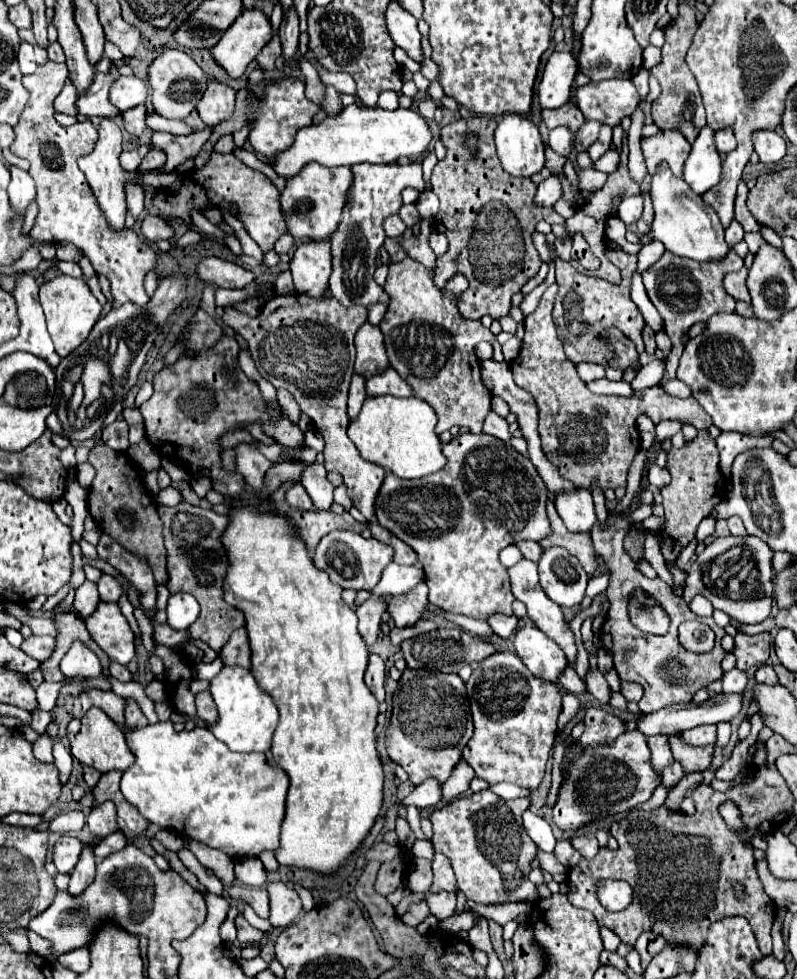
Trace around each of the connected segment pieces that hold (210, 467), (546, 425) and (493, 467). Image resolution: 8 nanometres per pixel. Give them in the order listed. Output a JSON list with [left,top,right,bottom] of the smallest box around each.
[[140,336,304,496],[510,284,712,490],[374,434,550,620]]

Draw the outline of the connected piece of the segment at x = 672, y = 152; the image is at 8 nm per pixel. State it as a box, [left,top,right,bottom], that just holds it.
[642,130,690,176]

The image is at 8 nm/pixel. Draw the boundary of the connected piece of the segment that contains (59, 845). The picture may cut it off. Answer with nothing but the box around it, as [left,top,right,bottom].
[54,836,82,874]

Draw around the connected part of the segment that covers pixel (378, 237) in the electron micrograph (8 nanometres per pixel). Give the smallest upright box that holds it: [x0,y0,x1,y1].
[330,164,424,306]

